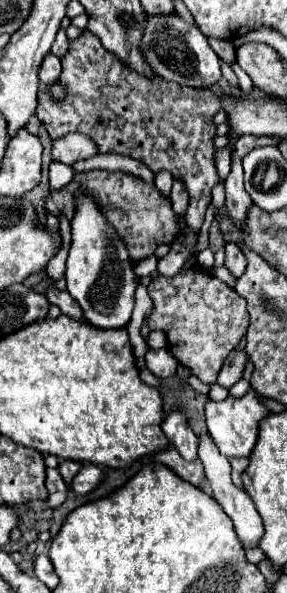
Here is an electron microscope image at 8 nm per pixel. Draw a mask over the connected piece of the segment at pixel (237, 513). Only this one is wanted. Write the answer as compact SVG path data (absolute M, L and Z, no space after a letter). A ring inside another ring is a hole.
M203 435L199 439L199 459L203 461L205 465L205 479L213 491L213 497L217 499L217 503L223 507L223 511L229 515L229 519L233 521L233 527L235 527L235 533L241 541L243 547L257 547L259 545L259 539L263 537L263 521L261 521L261 515L257 513L255 509L255 503L251 501L251 497L233 485L231 481L231 465L229 465L229 459L223 457L215 443L209 439L209 435Z

